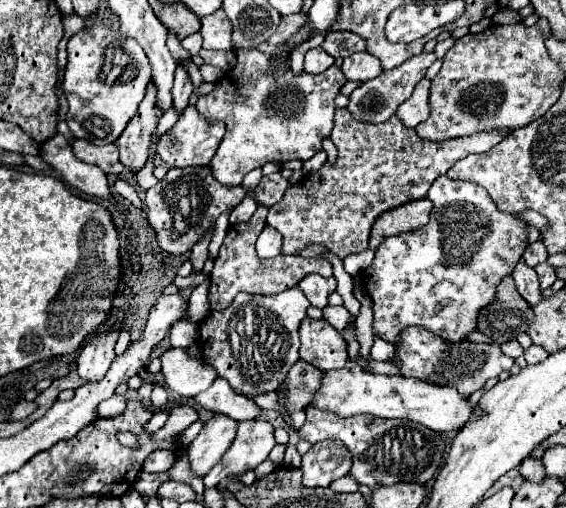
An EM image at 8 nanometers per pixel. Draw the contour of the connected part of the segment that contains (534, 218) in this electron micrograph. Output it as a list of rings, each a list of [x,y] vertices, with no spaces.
[[[525,210],[519,217],[523,217],[529,225],[541,229],[541,237],[539,239],[543,239],[543,233],[549,229],[549,223],[547,223],[547,219],[543,215],[539,215],[539,213],[535,213],[533,210]]]

